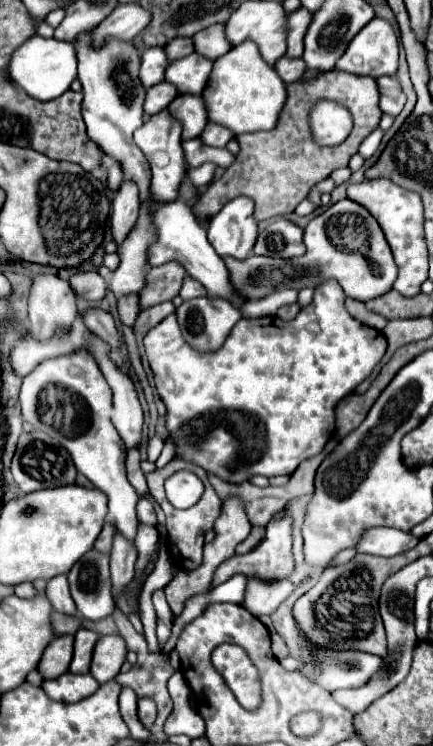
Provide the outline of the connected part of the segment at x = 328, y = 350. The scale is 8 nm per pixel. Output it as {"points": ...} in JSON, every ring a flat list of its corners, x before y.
{"points":[[327,281,327,285,321,285,319,289,315,289,315,297,311,301,311,305,303,307,299,311,299,315,293,321,283,321,277,315,269,315,269,317,259,317,259,319,241,319,233,331,229,333,227,341,211,353,201,353,197,349,193,349,181,335,181,329,177,325,177,315,171,313,169,317,165,317,159,325,155,325,155,329,151,329,145,335,145,349,147,349,147,357,149,357,149,365,153,369,155,375,155,387,161,395,161,399,167,405,167,429,171,433,171,437,177,443,177,455,187,457,189,461,201,465,205,471,211,471,215,475,219,475,225,481,231,483,243,483,247,481,251,475,265,475,265,477,277,477,277,475,291,475,301,461,319,455,325,447,325,443,329,441,329,437,335,431,335,405,339,399,351,395,355,391,355,387,367,379,373,371,373,367,381,361,381,357,385,355,387,349,387,339,383,337,381,331,363,325,361,321,353,319,345,305,345,293,343,289,339,289,337,281]]}

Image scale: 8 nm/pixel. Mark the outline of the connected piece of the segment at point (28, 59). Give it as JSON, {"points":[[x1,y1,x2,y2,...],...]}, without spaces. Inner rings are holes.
{"points":[[35,35,27,39,25,45,13,53,9,69,11,69,11,79,19,83,31,97,39,101,51,101,63,95,71,87,71,83,77,79,75,47,69,41,45,39,45,37]]}

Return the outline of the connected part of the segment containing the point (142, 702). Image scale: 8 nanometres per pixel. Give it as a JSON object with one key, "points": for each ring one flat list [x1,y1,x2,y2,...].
{"points":[[141,697,139,699,139,719,145,727,151,727,157,717,157,705,151,697]]}

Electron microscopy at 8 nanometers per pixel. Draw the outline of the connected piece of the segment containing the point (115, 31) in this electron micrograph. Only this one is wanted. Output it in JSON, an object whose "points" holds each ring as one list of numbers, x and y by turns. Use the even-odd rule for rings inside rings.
{"points":[[127,3,119,5,115,13,111,13,107,21,101,21,95,29,99,29,99,37,113,35,113,37,127,37,129,41,137,37,149,23,151,13,147,9,143,9,139,3]]}

